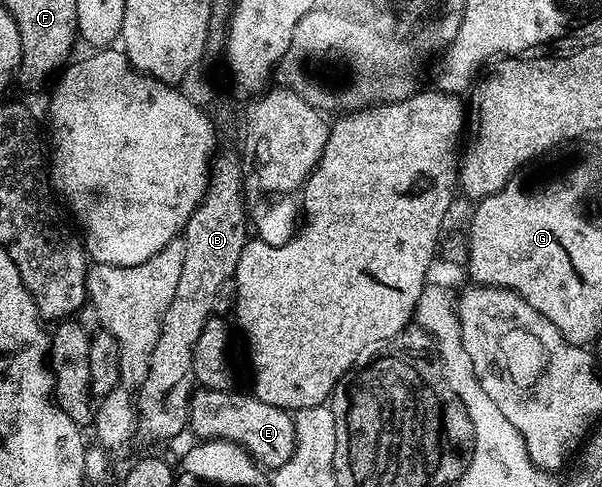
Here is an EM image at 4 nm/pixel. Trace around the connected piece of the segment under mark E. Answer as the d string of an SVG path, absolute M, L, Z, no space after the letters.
M198 387L189 397L188 431L194 432L201 440L226 440L238 444L262 468L275 470L286 464L295 450L293 417L286 409L271 406L248 391L245 392Z

